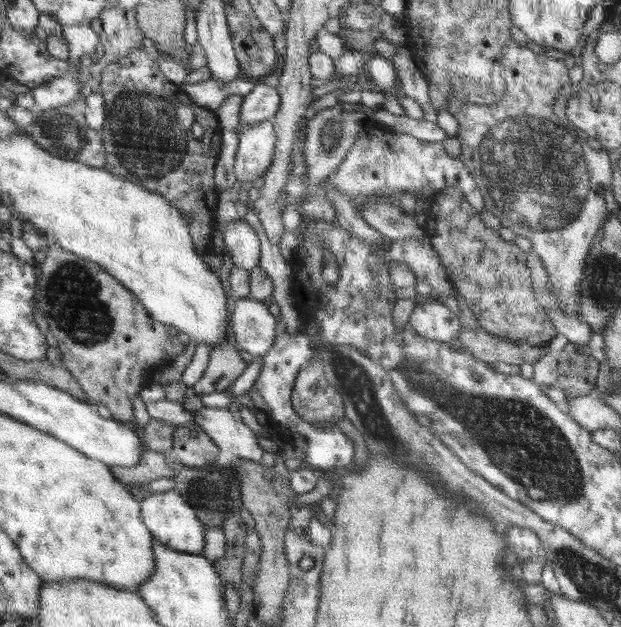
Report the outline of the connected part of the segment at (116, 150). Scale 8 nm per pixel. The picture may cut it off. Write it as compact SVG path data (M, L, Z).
M132 49L124 58L108 64L101 72L101 83L99 93L102 94L105 102L105 124L104 127L98 131L103 140L104 151L106 151L106 164L103 168L107 171L111 171L112 174L119 175L124 179L128 179L130 182L136 183L136 185L143 186L144 188L155 191L156 194L164 197L169 203L174 206L180 206L180 214L188 223L188 229L190 229L190 235L192 235L192 241L194 241L194 249L198 254L206 253L206 246L212 242L212 232L214 232L214 214L216 214L216 208L218 204L218 192L216 192L215 183L215 166L219 160L219 152L222 148L222 127L219 123L219 118L216 116L215 111L198 106L196 102L192 102L192 98L184 92L182 85L177 85L176 82L172 82L160 71L158 63L154 60L150 60L150 57L146 58L146 52L144 49Z

